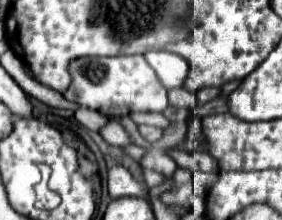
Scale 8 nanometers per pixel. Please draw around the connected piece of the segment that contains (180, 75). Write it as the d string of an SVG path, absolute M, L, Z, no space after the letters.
M148 51L148 53L134 53L134 55L142 55L148 61L148 65L156 71L156 75L160 77L166 89L184 85L188 75L188 63L184 57L170 51Z

